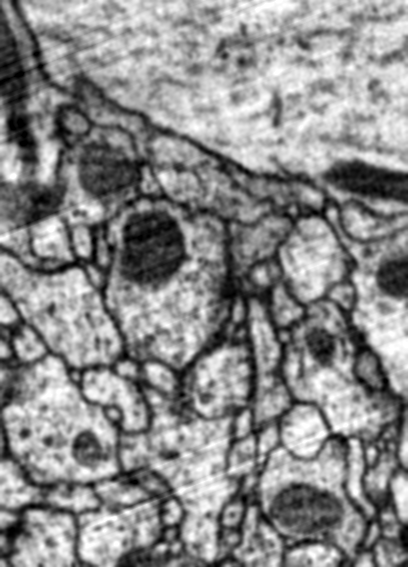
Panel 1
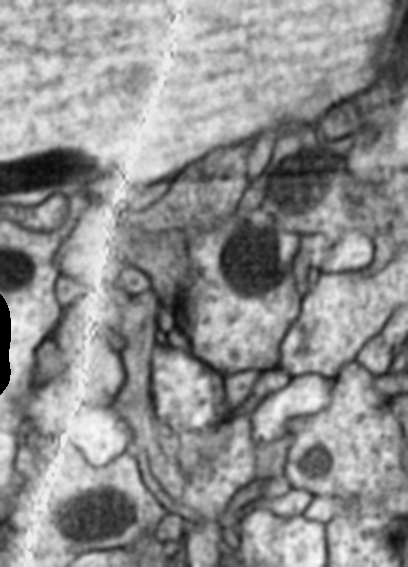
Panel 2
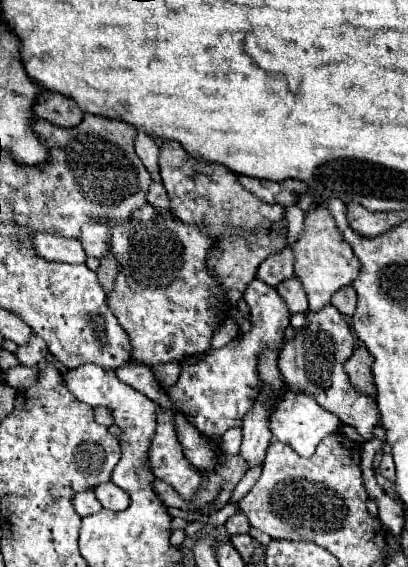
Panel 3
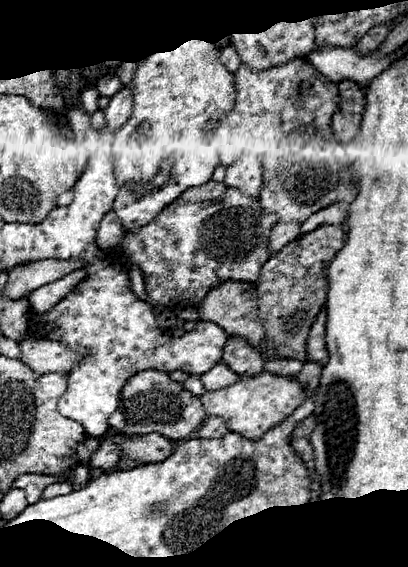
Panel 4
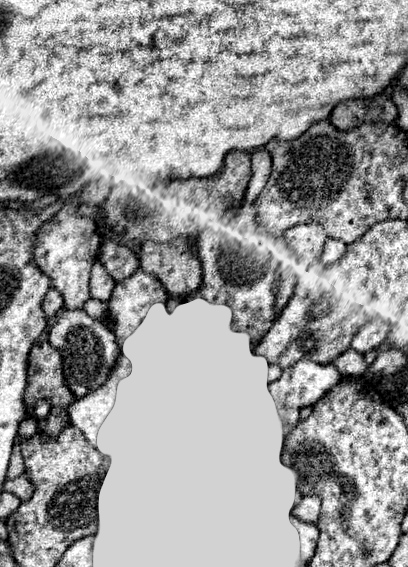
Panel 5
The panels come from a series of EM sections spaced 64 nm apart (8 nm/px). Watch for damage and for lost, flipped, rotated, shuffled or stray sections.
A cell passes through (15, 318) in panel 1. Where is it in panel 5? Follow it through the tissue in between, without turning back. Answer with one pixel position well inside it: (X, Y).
(372, 335)

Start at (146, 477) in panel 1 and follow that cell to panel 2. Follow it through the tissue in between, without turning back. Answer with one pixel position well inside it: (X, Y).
(249, 493)

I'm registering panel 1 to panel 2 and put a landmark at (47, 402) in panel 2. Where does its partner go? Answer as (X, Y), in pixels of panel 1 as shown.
(365, 410)

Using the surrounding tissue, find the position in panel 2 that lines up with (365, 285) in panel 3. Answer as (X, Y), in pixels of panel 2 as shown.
(45, 276)

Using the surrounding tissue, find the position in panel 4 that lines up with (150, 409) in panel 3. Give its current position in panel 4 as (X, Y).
(81, 249)

